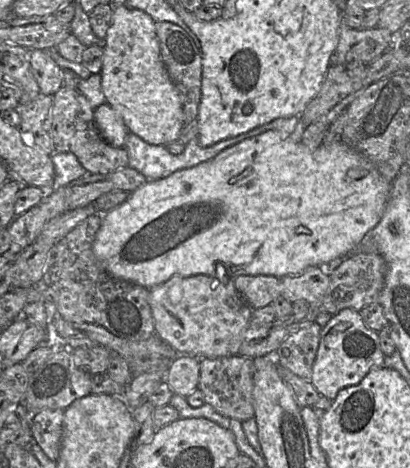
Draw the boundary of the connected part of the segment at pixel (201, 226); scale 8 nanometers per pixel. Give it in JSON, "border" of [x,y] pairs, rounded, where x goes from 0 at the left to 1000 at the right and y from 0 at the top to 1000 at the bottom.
{"border":[[[732,254],[729,276],[702,295],[688,295],[673,280],[649,280],[551,316],[522,338],[478,355],[434,363],[395,382],[361,385],[320,410],[298,436],[259,455],[244,455],[249,472],[224,526],[232,549],[271,588],[368,618],[427,590],[522,590],[529,577],[537,581],[549,577],[563,596],[588,588],[651,588],[690,594],[724,585],[754,568],[780,568],[815,553],[839,551],[868,536],[929,470],[959,389],[939,385],[907,346],[832,301],[783,310],[768,321],[754,318],[732,303],[739,276]]]}

